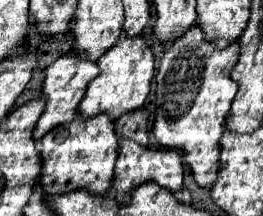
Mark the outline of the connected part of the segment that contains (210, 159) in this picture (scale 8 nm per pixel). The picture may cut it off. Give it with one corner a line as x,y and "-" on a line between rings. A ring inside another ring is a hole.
193,24
175,44
169,46
169,50
163,54
159,62
159,74
157,80
157,114
153,124
153,134
159,144
165,148
183,148
185,160
191,166
191,172
195,176
195,182
199,186
211,186
217,178
217,166
219,166
219,138
225,130
225,122
229,116
229,108
233,104
233,98
237,94
237,84
231,78
231,70
237,64
239,58
239,42
231,42
227,48
219,50
215,42
205,40
205,32

